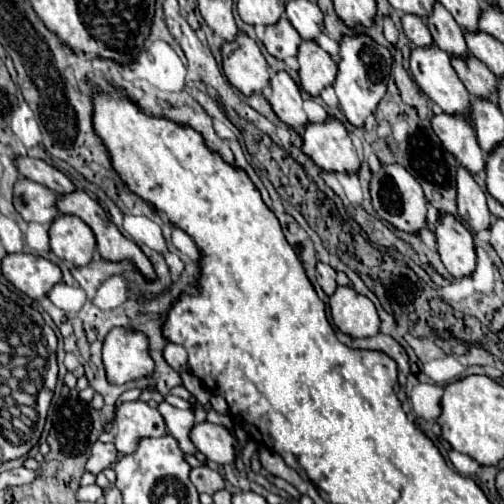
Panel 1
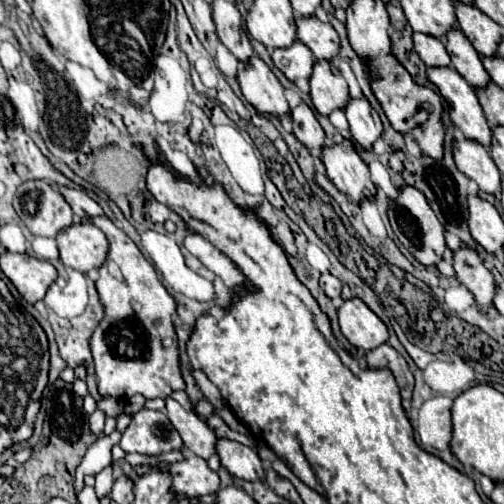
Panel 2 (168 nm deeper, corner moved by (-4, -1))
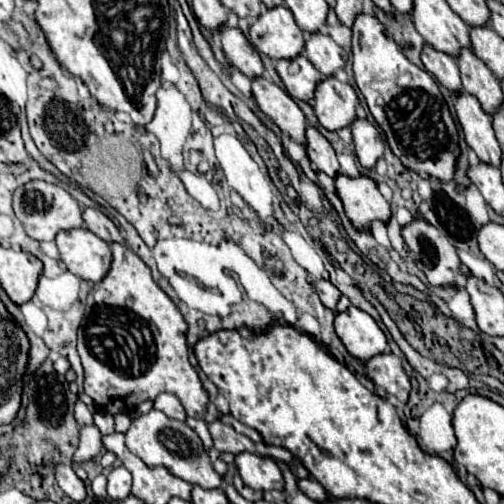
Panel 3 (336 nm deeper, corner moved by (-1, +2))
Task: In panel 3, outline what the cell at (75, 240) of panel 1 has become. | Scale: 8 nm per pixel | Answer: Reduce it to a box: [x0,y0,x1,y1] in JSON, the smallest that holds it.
[56,229,112,283]

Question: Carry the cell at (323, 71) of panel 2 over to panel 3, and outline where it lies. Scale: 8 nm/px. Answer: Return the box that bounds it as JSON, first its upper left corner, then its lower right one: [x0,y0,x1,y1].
[314,77,360,131]

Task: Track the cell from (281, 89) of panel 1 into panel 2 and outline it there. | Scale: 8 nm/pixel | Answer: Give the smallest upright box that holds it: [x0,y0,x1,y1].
[291,102,325,152]

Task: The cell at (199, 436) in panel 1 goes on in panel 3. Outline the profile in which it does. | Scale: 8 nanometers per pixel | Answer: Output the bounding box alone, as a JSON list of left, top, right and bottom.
[236,453,284,491]

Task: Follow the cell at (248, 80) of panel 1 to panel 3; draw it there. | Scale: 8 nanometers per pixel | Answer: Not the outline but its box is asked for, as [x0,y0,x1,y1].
[252,77,306,145]

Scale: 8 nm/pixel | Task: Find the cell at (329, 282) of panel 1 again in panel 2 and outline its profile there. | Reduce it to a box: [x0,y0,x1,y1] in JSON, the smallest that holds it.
[319,272,343,304]

